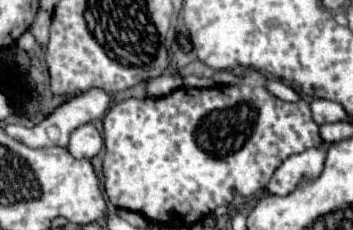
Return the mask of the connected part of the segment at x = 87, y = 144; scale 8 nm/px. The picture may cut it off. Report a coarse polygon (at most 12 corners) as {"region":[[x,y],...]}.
{"region":[[93,123],[71,133],[67,145],[77,159],[93,159],[103,137]]}

